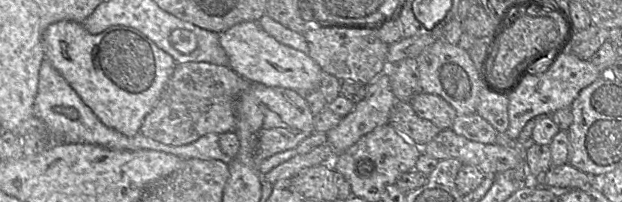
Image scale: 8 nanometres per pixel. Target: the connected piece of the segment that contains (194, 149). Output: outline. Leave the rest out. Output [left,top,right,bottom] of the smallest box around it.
[137,133,232,164]

